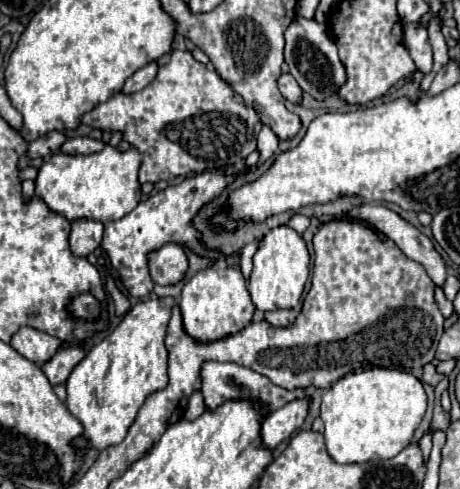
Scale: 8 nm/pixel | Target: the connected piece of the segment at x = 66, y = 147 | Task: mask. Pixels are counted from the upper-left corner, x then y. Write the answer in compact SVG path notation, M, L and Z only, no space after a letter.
M72 137L72 139L66 139L66 143L62 145L62 153L66 153L66 155L76 155L76 153L90 155L90 153L96 153L102 149L104 149L104 143L90 139L90 137Z

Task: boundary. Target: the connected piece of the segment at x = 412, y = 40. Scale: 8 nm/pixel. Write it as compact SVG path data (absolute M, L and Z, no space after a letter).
M406 23L404 29L406 29L404 45L406 45L410 57L414 59L416 67L422 73L430 73L432 71L432 47L430 47L426 29L416 23Z

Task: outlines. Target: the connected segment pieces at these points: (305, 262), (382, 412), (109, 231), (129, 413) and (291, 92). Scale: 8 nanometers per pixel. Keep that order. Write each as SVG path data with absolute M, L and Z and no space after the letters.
M278 225L270 229L258 243L258 249L252 257L254 269L248 283L248 291L252 303L260 311L274 311L274 309L292 309L298 305L308 273L310 273L310 255L302 235L298 235L288 225Z
M372 367L338 379L322 397L326 449L338 463L366 463L396 457L426 413L426 391L412 373Z
M204 171L194 177L184 179L180 185L166 187L164 191L140 201L132 213L118 221L108 221L104 225L104 239L102 239L102 249L108 253L112 259L112 265L118 269L122 283L126 285L128 293L132 297L144 297L152 291L154 283L148 275L148 253L162 247L164 243L184 243L188 245L194 253L200 255L210 255L210 257L220 257L228 265L238 265L238 257L224 257L214 251L208 251L200 241L198 233L192 227L192 219L198 213L198 209L212 201L214 197L220 195L220 191L232 181L232 177L226 177L220 171Z
M172 297L136 303L112 335L94 345L90 353L74 367L66 379L66 407L84 425L84 433L72 439L74 449L88 449L90 443L92 449L102 451L110 445L122 443L146 397L166 387L168 351L164 347L164 335L174 305L176 301Z
M284 73L280 79L278 79L278 87L282 91L282 95L290 101L290 103L302 103L302 89L300 85L296 83L296 79L290 75L290 73Z

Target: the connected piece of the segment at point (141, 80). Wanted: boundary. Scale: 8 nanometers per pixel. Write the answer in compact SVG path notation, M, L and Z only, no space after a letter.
M148 63L146 67L142 67L142 69L138 69L128 81L126 81L126 85L124 85L124 93L136 93L136 91L140 91L140 89L144 89L154 77L156 77L156 71L158 71L158 63Z

